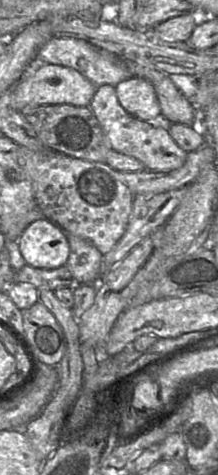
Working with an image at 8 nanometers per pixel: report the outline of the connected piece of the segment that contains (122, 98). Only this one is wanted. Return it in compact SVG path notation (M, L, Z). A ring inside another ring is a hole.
M129 77L115 86L121 106L142 121L158 121L160 107L153 85L140 77Z

